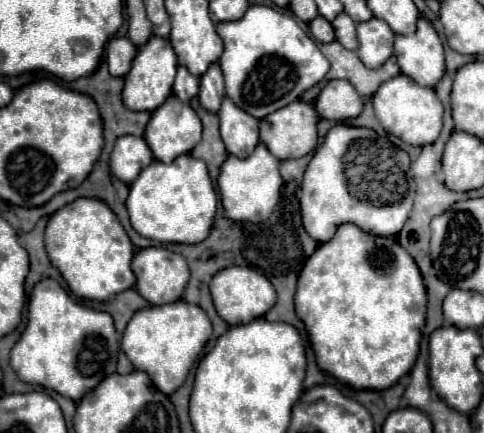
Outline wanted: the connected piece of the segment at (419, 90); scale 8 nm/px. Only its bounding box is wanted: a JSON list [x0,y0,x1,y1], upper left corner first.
[372,74,444,146]

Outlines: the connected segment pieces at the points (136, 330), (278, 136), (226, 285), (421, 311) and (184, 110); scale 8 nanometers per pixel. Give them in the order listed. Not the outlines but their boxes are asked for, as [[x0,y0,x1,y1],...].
[[122,300,212,394],[260,100,318,160],[210,266,276,326],[296,224,426,390],[144,94,202,162]]

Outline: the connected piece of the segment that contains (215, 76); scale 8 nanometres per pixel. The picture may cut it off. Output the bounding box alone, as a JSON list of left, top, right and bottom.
[200,64,224,112]

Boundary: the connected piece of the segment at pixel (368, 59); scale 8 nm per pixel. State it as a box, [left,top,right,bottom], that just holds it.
[356,18,394,68]

